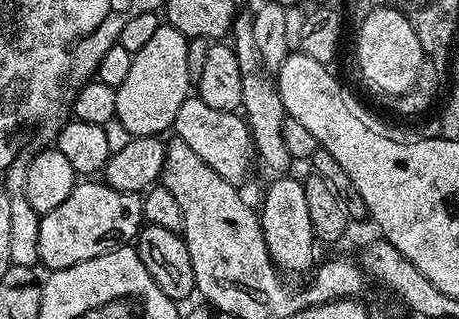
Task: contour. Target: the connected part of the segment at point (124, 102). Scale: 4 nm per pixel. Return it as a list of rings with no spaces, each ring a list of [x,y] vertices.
[[[162,24],[144,48],[133,55],[131,69],[117,91],[117,119],[132,137],[161,136],[172,127],[179,104],[190,97],[191,81],[187,70],[187,48],[190,39],[168,24]]]

